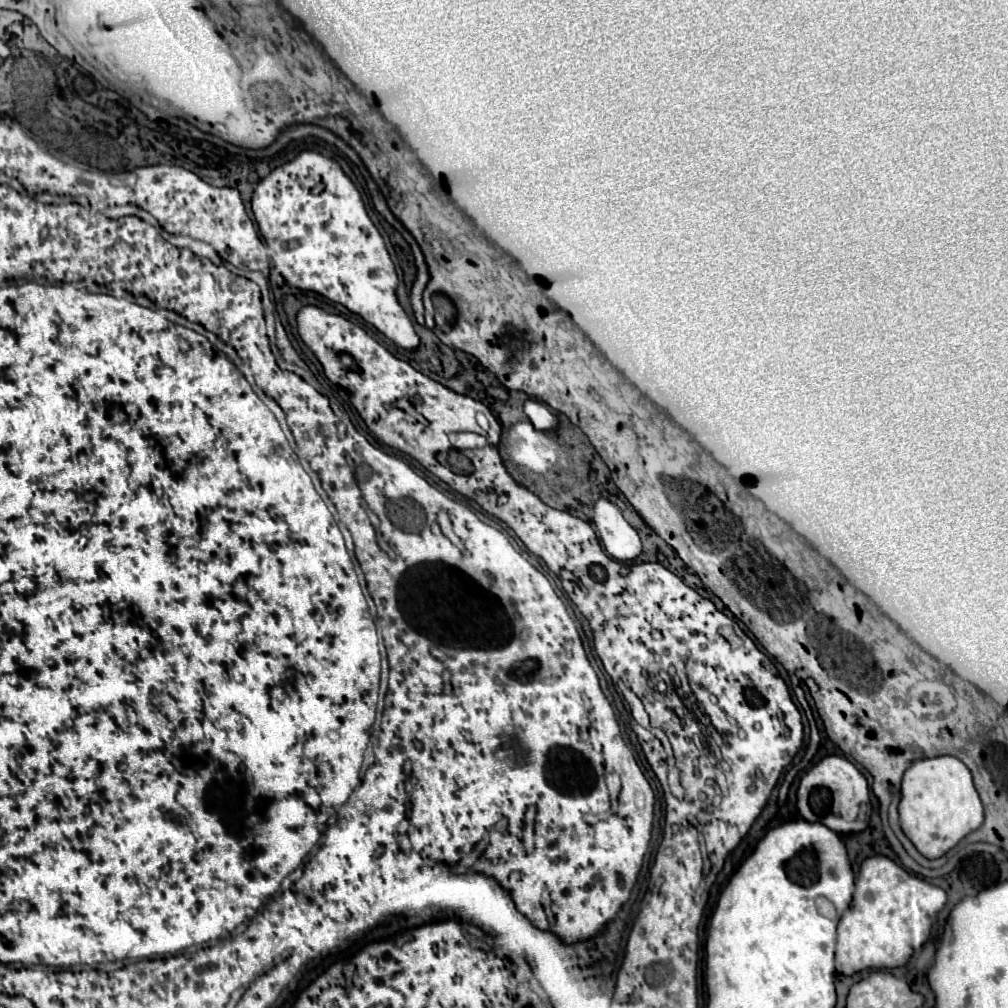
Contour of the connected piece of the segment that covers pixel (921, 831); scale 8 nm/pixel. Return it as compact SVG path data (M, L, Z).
M954 756L914 760L902 778L898 812L904 834L918 848L918 852L930 860L944 856L984 822L984 808L972 784L972 774Z

